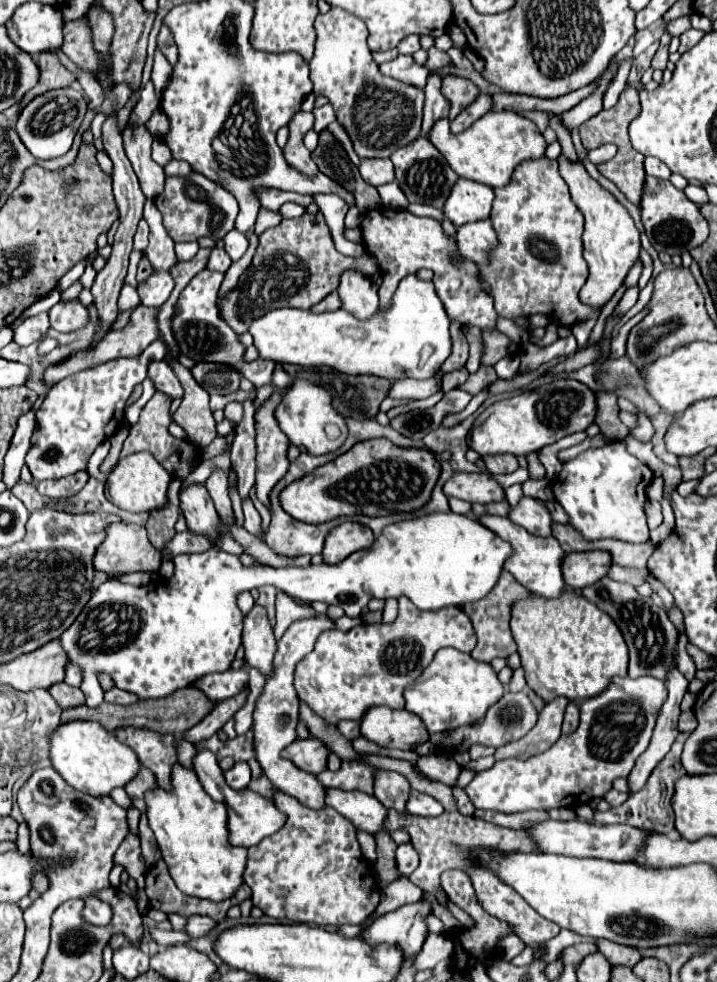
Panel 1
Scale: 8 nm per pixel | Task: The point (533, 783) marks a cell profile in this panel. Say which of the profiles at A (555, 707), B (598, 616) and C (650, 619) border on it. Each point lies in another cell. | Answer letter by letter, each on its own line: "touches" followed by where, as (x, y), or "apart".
A: touches (530, 756)
B: touches (605, 689)
C: touches (646, 675)

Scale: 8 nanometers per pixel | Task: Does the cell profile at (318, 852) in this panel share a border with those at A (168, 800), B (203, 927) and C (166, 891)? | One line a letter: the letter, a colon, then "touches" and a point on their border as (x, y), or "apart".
A: touches (246, 866)
B: apart
C: touches (248, 888)

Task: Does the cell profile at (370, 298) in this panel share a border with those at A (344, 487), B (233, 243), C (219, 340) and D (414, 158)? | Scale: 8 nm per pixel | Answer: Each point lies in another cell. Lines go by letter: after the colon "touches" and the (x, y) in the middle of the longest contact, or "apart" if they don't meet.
A: apart
B: apart
C: apart
D: apart

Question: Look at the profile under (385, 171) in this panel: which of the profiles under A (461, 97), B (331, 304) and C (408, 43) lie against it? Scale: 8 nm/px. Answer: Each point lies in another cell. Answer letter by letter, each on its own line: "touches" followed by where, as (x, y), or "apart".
A: apart
B: apart
C: apart

